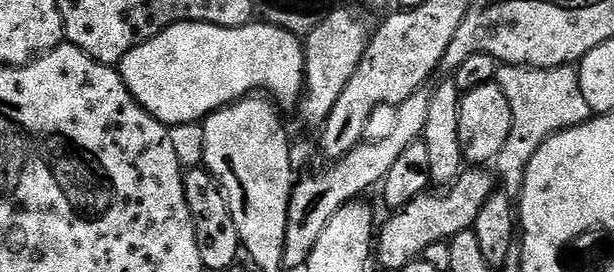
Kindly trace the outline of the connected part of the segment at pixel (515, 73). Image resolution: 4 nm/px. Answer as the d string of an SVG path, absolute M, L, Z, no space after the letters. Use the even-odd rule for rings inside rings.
M499 65L494 82L500 86L512 110L512 129L504 147L494 159L502 191L517 201L523 190L528 162L548 137L575 128L591 119L588 102L580 90L577 69L571 65L552 68L530 68L526 65Z

